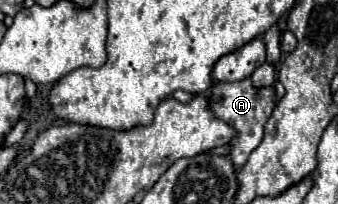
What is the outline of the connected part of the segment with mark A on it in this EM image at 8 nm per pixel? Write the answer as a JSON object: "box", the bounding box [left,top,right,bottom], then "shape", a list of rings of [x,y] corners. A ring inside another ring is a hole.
{"box":[208,76,276,168],"shape":[[[246,76],[244,80],[238,82],[214,82],[214,88],[208,96],[208,108],[212,114],[226,124],[230,124],[236,132],[236,136],[230,140],[230,154],[228,158],[232,160],[234,168],[242,168],[250,156],[250,152],[262,142],[264,136],[264,124],[270,118],[272,110],[276,108],[276,92],[272,86],[268,88],[256,88],[252,84],[252,78]]]}

